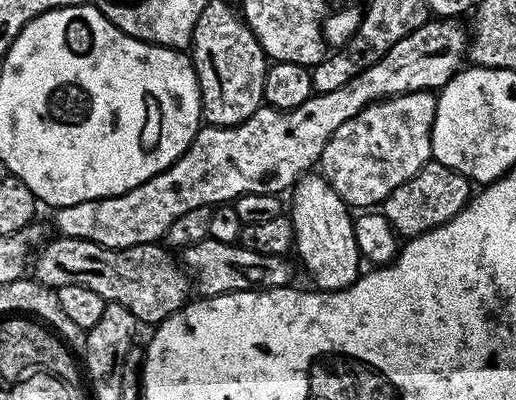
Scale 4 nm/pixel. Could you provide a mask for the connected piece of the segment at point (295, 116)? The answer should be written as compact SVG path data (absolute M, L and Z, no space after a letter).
M452 17L433 18L418 29L414 29L414 33L402 37L402 41L394 45L394 49L390 49L377 63L370 65L350 81L346 81L342 89L334 89L321 95L313 93L296 108L281 111L276 107L262 105L249 119L236 127L201 126L192 139L192 144L165 171L150 177L142 185L121 195L55 208L56 227L60 230L57 232L66 239L94 241L103 247L126 249L134 245L163 240L168 234L170 225L174 225L174 221L178 221L182 213L190 213L190 209L228 205L246 193L280 195L287 192L296 186L300 176L309 174L319 164L320 154L323 153L334 131L346 121L350 121L359 111L366 109L376 100L394 98L396 95L410 94L412 91L435 92L446 86L465 62L470 42L469 32L465 28L463 31L456 23L459 22Z

